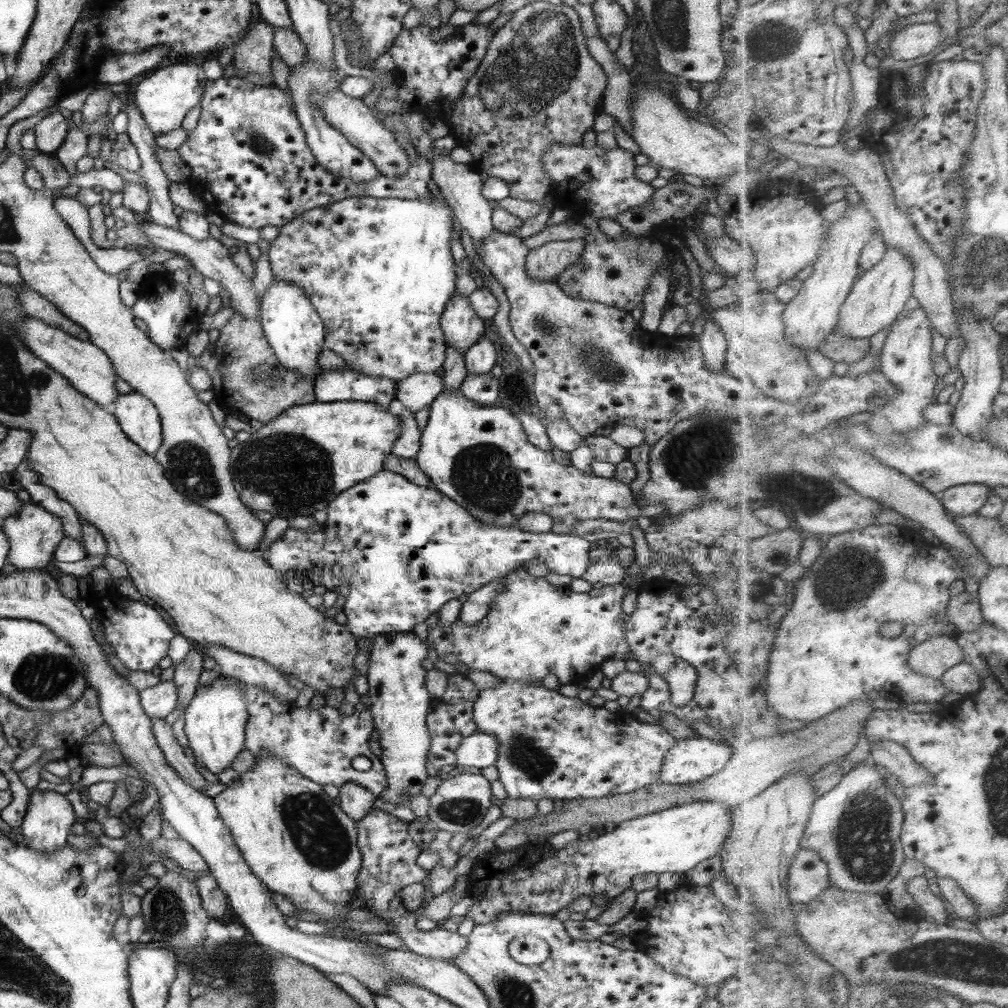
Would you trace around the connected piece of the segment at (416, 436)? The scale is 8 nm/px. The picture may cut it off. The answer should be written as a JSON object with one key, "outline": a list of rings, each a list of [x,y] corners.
{"outline":[[[396,398],[389,404],[389,411],[401,416],[401,435],[394,443],[392,454],[400,458],[415,459],[420,450],[422,430],[418,428],[414,412],[404,408]]]}

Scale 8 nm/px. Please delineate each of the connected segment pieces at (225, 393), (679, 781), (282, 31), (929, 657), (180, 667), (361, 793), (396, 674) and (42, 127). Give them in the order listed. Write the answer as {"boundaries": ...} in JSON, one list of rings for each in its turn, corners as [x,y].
{"boundaries":[[[[237,310],[220,328],[220,334],[210,350],[190,359],[210,375],[211,390],[229,419],[253,419],[268,424],[293,406],[315,401],[315,381],[296,371],[288,370],[277,359],[264,336],[260,318],[246,318]]],[[[702,735],[677,739],[676,744],[669,748],[665,754],[659,781],[669,785],[691,785],[700,782],[720,772],[728,764],[732,752],[734,752],[732,745],[722,739],[711,740]]],[[[273,26],[273,30],[273,50],[286,65],[289,68],[306,66],[309,61],[307,50],[296,31],[277,26]]],[[[938,635],[915,646],[911,652],[911,666],[918,674],[931,680],[942,680],[954,666],[962,664],[967,651],[958,642],[957,635]]],[[[194,646],[182,662],[173,665],[172,682],[178,688],[178,703],[182,704],[182,708],[188,706],[198,690],[200,673],[204,670],[202,667],[203,655],[201,650]]],[[[355,782],[339,786],[338,806],[350,817],[360,820],[370,809],[374,808],[374,796],[368,789]]],[[[413,632],[372,637],[365,675],[370,684],[366,703],[373,716],[374,729],[381,736],[381,761],[387,776],[386,790],[378,798],[397,804],[405,804],[413,794],[420,793],[429,777],[426,763],[431,740],[427,714],[432,697],[425,684],[427,670],[422,665],[429,658],[428,646],[422,640]]],[[[55,110],[39,121],[33,130],[36,138],[36,148],[40,152],[54,155],[56,150],[64,143],[69,127],[60,110]]]]}

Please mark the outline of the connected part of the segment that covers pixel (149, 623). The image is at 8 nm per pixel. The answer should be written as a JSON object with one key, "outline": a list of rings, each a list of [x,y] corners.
{"outline":[[[91,590],[88,599],[95,604],[97,619],[102,626],[105,638],[114,647],[116,658],[119,658],[128,670],[144,670],[150,672],[162,658],[167,656],[167,650],[176,639],[172,626],[162,618],[162,614],[146,605],[143,601],[124,600],[124,604],[116,606],[108,603],[107,594],[98,594]]]}

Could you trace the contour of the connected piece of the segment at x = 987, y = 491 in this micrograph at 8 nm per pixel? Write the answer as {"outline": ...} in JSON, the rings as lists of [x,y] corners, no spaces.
{"outline":[[[970,483],[949,488],[941,494],[947,510],[954,516],[980,513],[993,495],[994,487],[980,483]]]}

